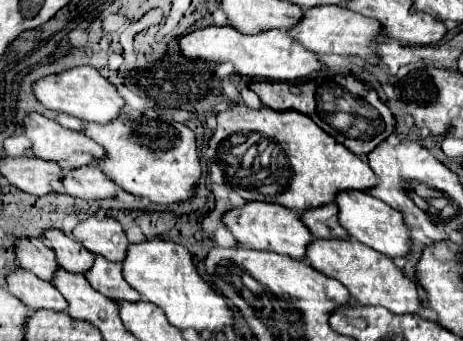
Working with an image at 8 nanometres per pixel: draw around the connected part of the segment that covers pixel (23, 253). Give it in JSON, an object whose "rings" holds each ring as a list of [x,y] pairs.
{"rings":[[[22,238],[16,246],[16,256],[24,270],[30,270],[38,278],[52,282],[54,272],[58,270],[58,262],[54,250],[44,242],[36,238]]]}

